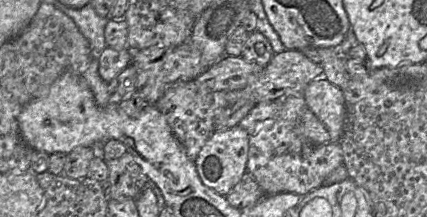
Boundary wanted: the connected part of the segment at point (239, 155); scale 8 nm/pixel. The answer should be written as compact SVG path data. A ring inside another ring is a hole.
M239 124L227 130L214 132L194 161L199 177L205 186L223 196L232 190L247 171L249 138L248 132Z

